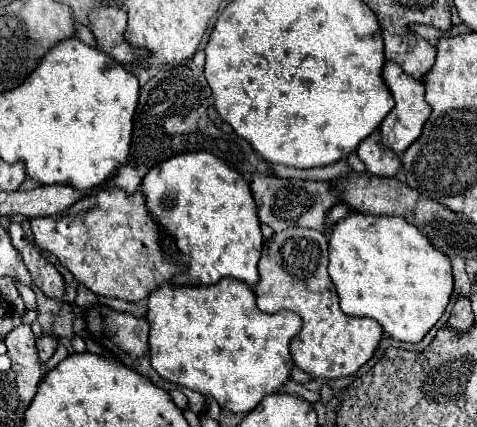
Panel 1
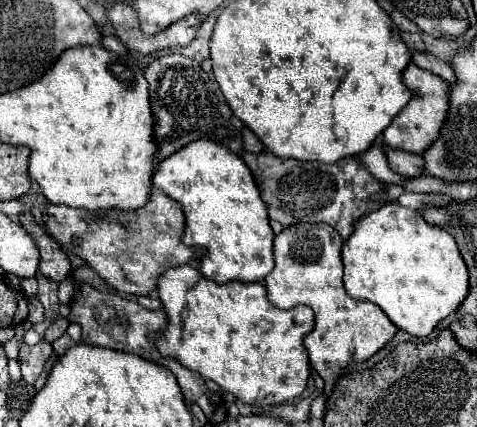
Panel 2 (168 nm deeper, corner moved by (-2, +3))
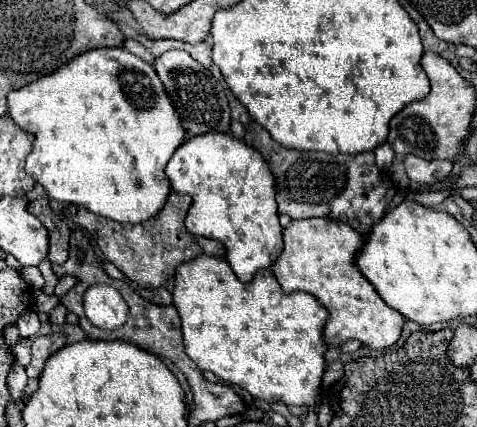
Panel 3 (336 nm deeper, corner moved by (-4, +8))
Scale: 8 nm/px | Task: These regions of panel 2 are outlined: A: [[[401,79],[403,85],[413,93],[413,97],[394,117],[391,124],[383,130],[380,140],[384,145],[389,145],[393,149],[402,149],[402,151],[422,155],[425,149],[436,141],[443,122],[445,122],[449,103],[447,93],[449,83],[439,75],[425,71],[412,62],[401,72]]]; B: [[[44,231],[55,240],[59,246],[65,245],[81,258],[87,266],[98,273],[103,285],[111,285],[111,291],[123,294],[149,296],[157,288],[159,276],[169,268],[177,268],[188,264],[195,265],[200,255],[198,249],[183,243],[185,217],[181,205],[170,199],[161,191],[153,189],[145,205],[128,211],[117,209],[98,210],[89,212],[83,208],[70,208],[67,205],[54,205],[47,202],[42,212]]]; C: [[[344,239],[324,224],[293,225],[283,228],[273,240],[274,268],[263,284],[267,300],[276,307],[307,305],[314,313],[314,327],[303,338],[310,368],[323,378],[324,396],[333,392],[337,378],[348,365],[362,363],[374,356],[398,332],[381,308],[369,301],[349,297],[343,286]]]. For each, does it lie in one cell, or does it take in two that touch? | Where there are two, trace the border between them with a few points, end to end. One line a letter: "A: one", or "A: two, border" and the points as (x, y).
A: one
B: one
C: one

